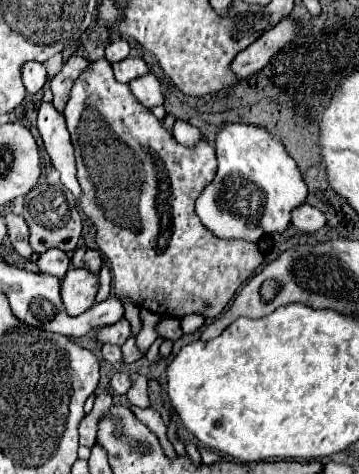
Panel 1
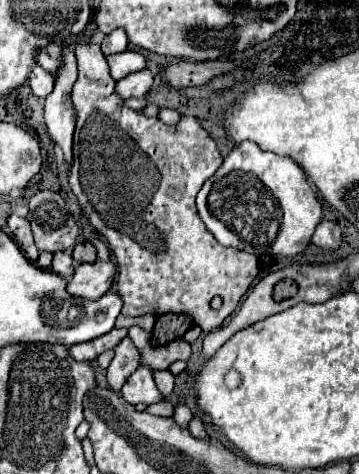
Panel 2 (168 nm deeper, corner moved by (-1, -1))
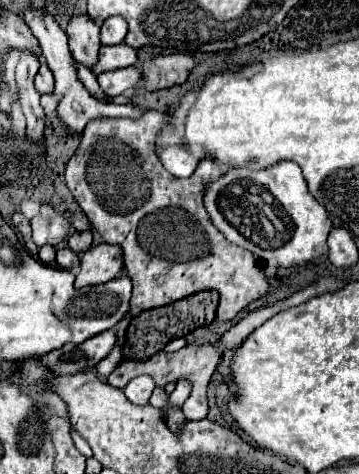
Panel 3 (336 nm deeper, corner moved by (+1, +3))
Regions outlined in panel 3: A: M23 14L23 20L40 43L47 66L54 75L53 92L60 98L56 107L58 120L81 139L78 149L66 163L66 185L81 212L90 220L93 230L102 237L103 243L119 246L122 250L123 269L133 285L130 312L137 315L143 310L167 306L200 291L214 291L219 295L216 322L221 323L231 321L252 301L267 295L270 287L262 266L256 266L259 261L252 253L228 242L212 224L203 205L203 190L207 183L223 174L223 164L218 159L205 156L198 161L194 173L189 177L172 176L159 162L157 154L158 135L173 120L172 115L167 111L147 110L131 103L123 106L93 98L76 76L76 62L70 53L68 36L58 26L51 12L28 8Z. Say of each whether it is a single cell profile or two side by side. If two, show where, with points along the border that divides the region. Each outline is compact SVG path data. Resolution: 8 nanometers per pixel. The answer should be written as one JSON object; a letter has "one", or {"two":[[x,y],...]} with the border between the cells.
{"A":{"two":[[147,111],[134,118],[126,116],[94,117],[85,125],[80,136]]}}

